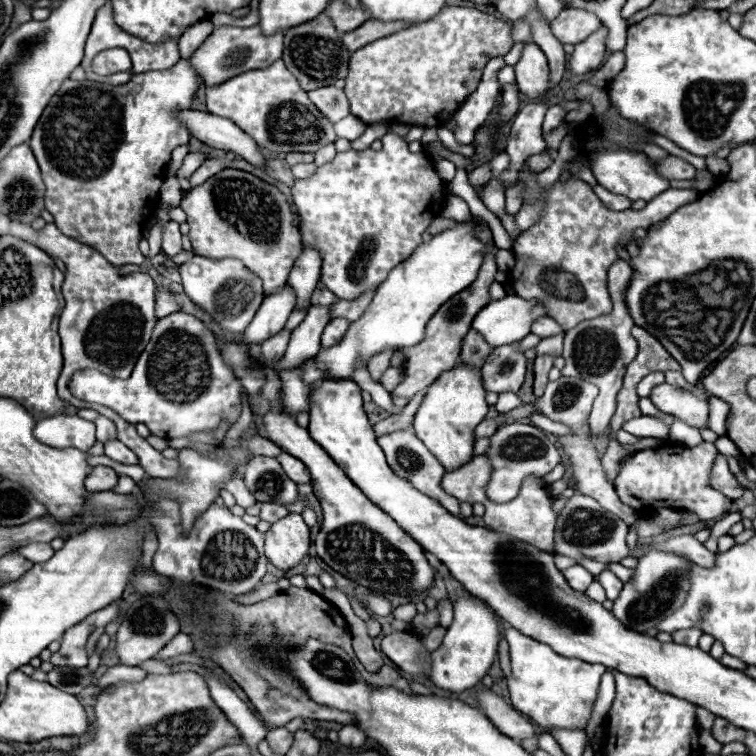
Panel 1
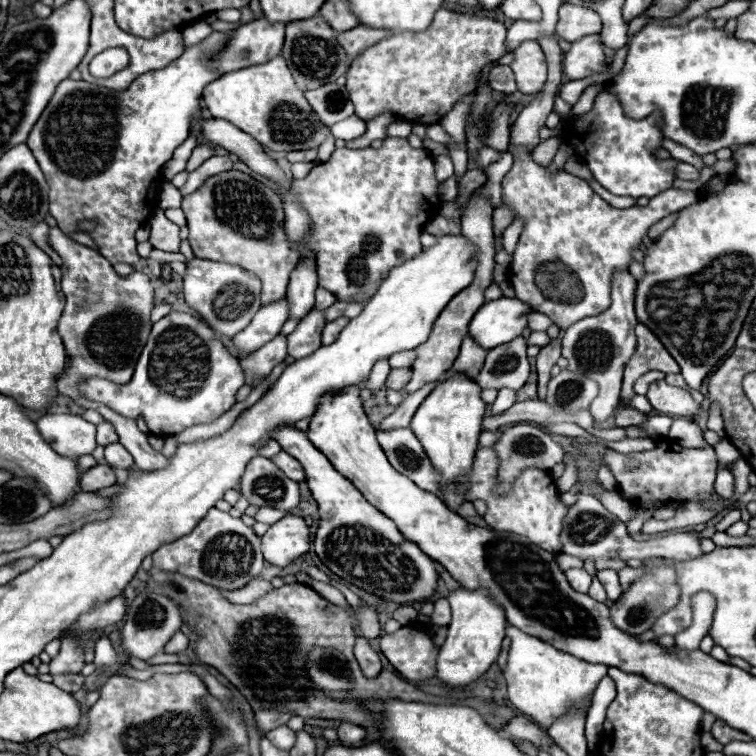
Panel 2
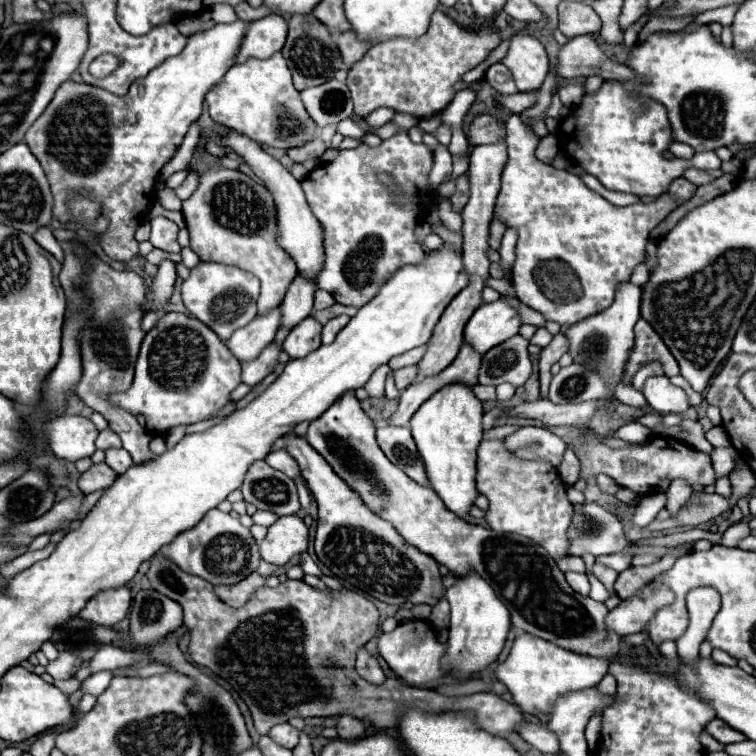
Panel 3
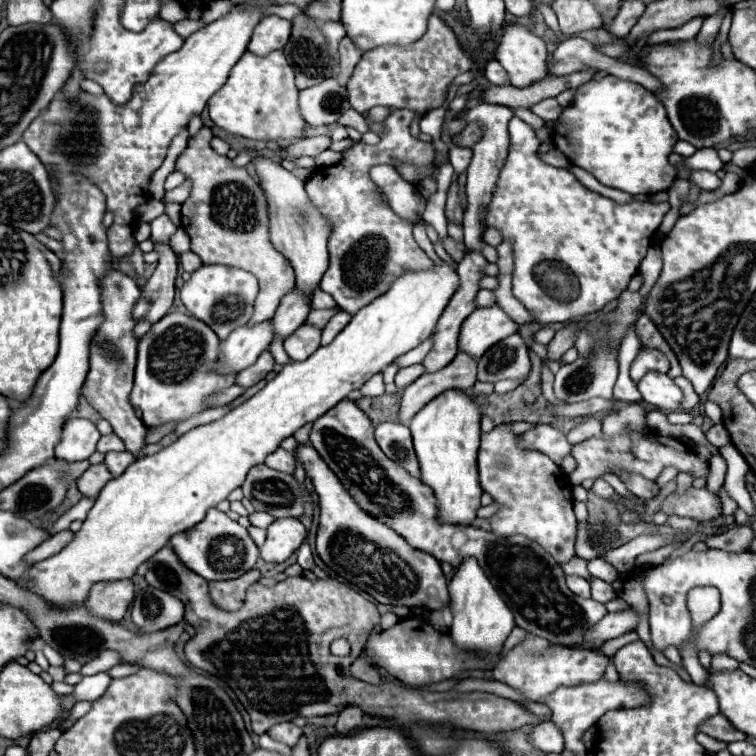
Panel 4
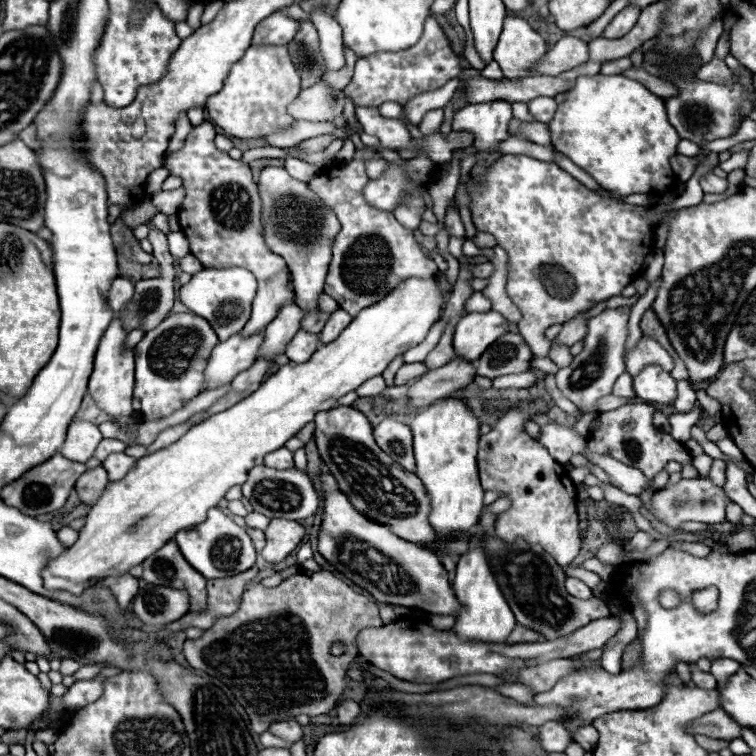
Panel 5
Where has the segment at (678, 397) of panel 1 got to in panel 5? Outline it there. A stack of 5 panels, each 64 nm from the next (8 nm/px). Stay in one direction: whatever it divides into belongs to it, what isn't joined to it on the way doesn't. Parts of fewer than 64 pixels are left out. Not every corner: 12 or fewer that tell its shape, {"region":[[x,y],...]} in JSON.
{"region":[[646,366],[632,384],[638,400],[674,406],[676,380]]}

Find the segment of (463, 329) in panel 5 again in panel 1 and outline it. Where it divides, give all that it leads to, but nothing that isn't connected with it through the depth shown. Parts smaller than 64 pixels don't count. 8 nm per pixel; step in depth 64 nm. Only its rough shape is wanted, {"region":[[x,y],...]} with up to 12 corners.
{"region":[[506,296],[486,304],[472,328],[490,346],[528,336],[548,316],[540,302]]}

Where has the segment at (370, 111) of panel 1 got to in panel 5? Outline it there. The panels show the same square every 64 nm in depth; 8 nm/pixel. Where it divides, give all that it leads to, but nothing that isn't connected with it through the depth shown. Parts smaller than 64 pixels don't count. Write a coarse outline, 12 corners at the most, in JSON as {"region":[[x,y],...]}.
{"region":[[430,16],[412,48],[356,62],[354,106],[398,102],[462,74]]}

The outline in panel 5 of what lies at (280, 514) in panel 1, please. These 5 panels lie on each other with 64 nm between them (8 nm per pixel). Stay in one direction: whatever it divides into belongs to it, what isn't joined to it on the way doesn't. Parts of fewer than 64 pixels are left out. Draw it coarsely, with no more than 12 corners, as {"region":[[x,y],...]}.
{"region":[[250,512],[246,524],[250,528],[264,530],[270,518]]}

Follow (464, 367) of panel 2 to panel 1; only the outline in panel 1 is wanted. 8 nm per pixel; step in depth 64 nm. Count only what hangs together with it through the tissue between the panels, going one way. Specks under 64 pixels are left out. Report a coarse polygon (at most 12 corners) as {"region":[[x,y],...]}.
{"region":[[476,334],[464,336],[460,360],[482,366],[492,346]]}

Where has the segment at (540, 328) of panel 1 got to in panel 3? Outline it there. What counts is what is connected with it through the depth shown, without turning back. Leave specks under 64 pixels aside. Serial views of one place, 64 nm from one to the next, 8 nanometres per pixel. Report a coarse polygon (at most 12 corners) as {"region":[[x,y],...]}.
{"region":[[508,298],[514,306],[518,306],[518,314],[524,324],[542,328],[546,324],[540,312],[528,308],[516,298]]}

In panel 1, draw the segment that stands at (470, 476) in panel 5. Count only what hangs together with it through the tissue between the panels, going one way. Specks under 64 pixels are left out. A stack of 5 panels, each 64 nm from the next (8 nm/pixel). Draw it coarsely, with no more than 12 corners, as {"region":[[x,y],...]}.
{"region":[[476,366],[428,386],[414,430],[450,470],[470,462],[486,418]]}

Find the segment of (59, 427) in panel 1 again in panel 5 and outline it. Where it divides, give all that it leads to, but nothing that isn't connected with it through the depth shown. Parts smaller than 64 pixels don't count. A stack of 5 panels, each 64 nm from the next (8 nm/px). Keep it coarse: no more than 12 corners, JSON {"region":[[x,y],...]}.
{"region":[[92,422],[68,426],[58,452],[72,462],[92,458],[102,434]]}

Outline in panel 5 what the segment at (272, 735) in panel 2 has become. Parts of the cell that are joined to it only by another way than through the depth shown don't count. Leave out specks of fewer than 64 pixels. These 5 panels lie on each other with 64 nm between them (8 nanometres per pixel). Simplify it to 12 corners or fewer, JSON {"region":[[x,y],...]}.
{"region":[[294,720],[276,722],[270,732],[288,744],[302,738],[302,726]]}

